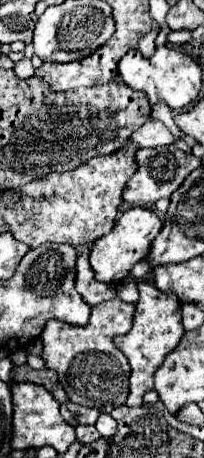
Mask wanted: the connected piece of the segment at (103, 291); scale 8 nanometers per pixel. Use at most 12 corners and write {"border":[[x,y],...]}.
{"border":[[88,251],[76,261],[76,291],[90,305],[116,297],[116,285],[100,283]]}

